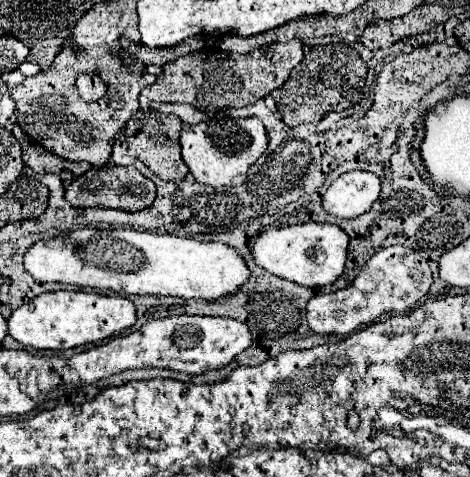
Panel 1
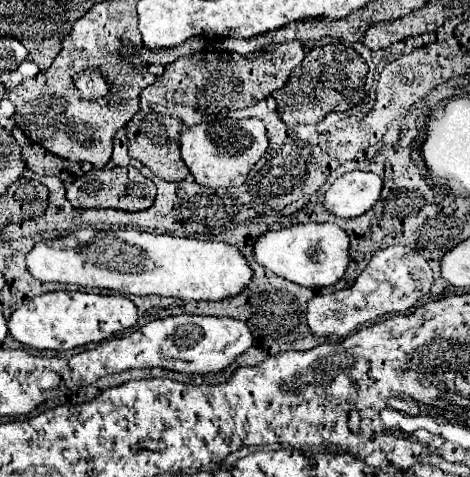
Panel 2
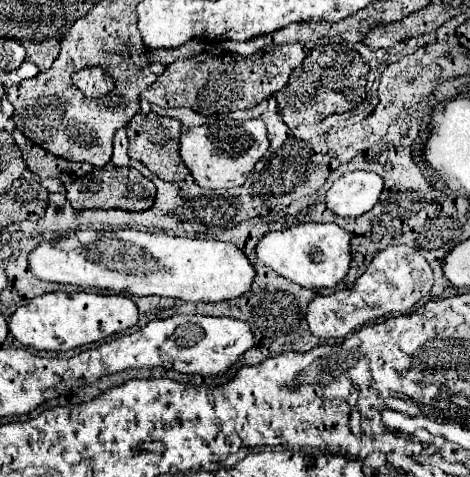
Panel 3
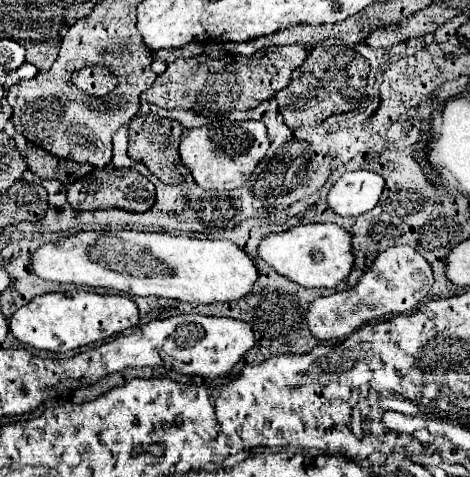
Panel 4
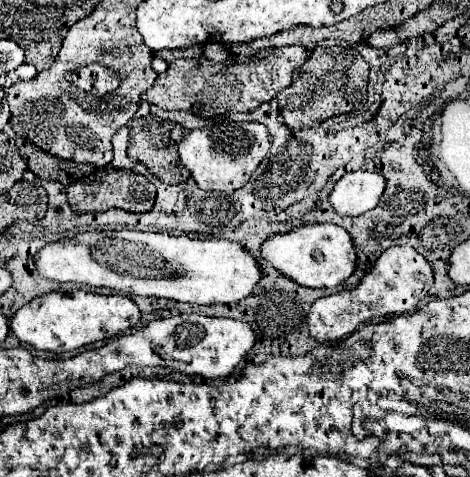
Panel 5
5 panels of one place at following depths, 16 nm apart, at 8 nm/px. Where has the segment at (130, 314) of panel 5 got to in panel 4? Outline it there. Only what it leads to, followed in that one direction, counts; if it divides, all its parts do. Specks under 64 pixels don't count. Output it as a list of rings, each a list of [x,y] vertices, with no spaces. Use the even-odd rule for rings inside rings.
[[[52,292],[36,296],[30,304],[18,308],[10,318],[10,332],[18,342],[36,350],[68,352],[98,340],[106,340],[112,334],[124,332],[138,324],[138,308],[128,296],[102,296],[94,292]]]

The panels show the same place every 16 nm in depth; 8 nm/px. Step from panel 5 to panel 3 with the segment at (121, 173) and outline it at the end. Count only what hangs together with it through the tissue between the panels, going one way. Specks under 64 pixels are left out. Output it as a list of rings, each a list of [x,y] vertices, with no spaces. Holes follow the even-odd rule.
[[[94,168],[92,172],[84,174],[82,178],[74,180],[66,186],[66,198],[76,210],[88,210],[88,208],[118,208],[128,212],[142,212],[148,210],[154,204],[156,186],[144,178],[136,168]]]

